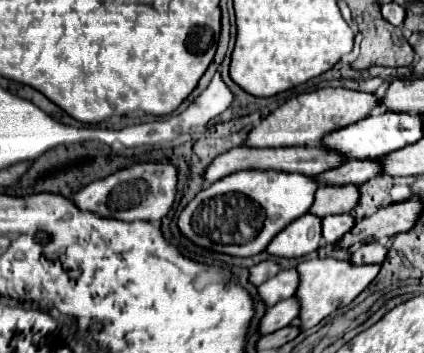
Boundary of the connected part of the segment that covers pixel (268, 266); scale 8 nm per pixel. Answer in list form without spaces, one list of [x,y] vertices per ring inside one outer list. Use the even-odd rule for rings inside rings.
[[[273,259],[261,261],[255,267],[251,267],[251,283],[253,285],[261,285],[267,279],[271,279],[273,275],[277,275],[279,271],[281,271],[281,265],[277,261],[273,261]]]

